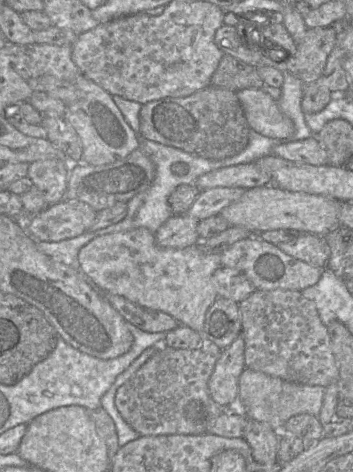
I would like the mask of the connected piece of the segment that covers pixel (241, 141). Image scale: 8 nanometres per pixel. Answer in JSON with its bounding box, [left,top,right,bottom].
[139,86,251,160]

